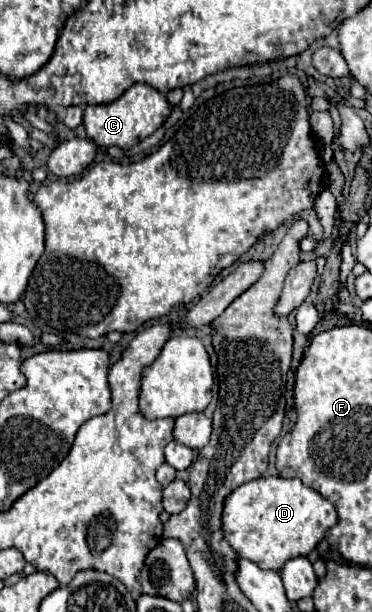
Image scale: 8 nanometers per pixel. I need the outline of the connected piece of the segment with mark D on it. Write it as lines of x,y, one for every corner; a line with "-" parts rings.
261,476
239,486
223,508
225,540
241,558
255,562
263,570
279,572
283,564
297,556
307,556
325,534
337,524
335,506
299,478

